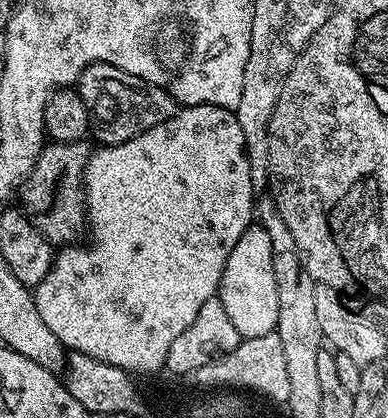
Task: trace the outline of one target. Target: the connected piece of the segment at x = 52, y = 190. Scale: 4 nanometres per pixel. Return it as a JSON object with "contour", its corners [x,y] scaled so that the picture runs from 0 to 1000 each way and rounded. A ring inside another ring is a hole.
{"contour":[[[119,340],[80,414],[49,450],[52,502],[111,557],[124,581],[188,586],[222,560],[224,517],[219,510],[219,397],[229,390],[235,352],[227,340],[139,342]]]}

